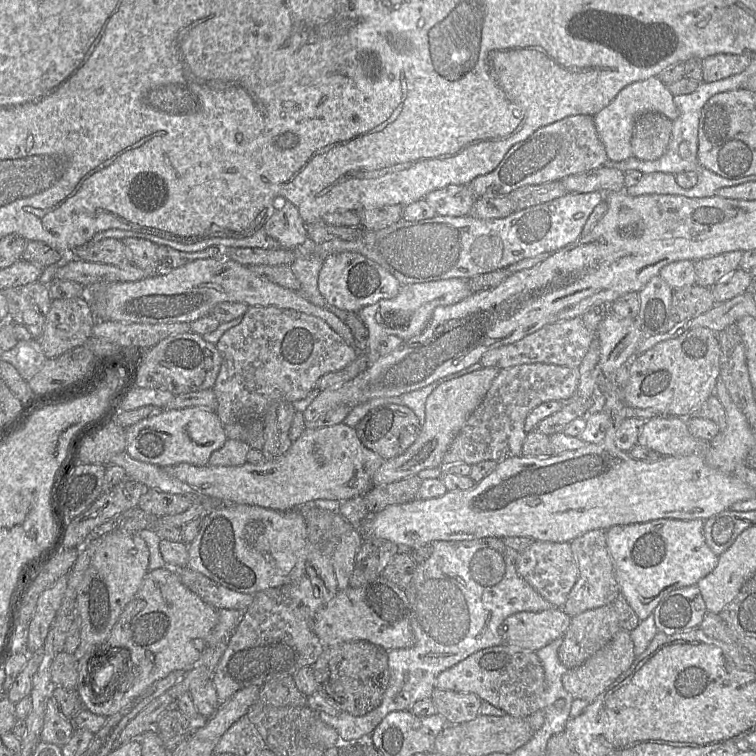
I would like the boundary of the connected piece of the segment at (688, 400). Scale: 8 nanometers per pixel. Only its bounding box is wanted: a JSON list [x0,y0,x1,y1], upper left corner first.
[621,328,721,417]

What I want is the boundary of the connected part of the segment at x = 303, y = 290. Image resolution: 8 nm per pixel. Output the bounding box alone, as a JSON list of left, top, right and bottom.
[291,254,328,309]

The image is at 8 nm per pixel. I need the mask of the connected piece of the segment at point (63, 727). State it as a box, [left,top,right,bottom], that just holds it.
[41,696,75,748]

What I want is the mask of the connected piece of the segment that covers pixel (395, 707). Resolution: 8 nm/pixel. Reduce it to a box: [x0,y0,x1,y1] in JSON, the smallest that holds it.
[319,537,555,745]

